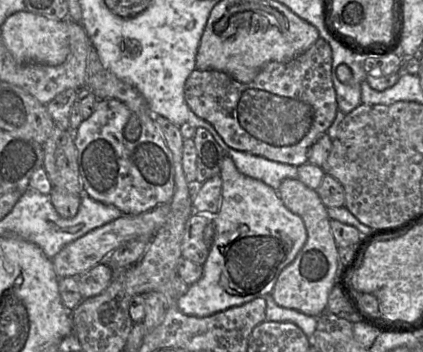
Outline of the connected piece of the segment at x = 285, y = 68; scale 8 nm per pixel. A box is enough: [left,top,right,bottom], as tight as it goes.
[185,38,338,167]

